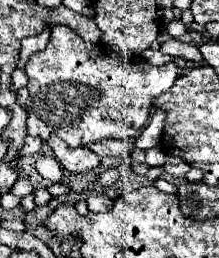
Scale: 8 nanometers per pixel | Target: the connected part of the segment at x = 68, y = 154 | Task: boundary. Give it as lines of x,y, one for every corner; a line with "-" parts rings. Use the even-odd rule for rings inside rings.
49,136
47,144
49,144
49,148
53,150
53,154
55,154
55,158
59,160
59,164
61,164
65,170
69,170
69,172
75,172
75,174
79,174
79,172
89,172
89,170
97,168
99,162
101,162
101,158
99,158
95,152
91,152
89,148
85,148
85,146
81,146
81,148
71,148
71,146
67,146
67,144
65,144
61,138
57,138
57,136

